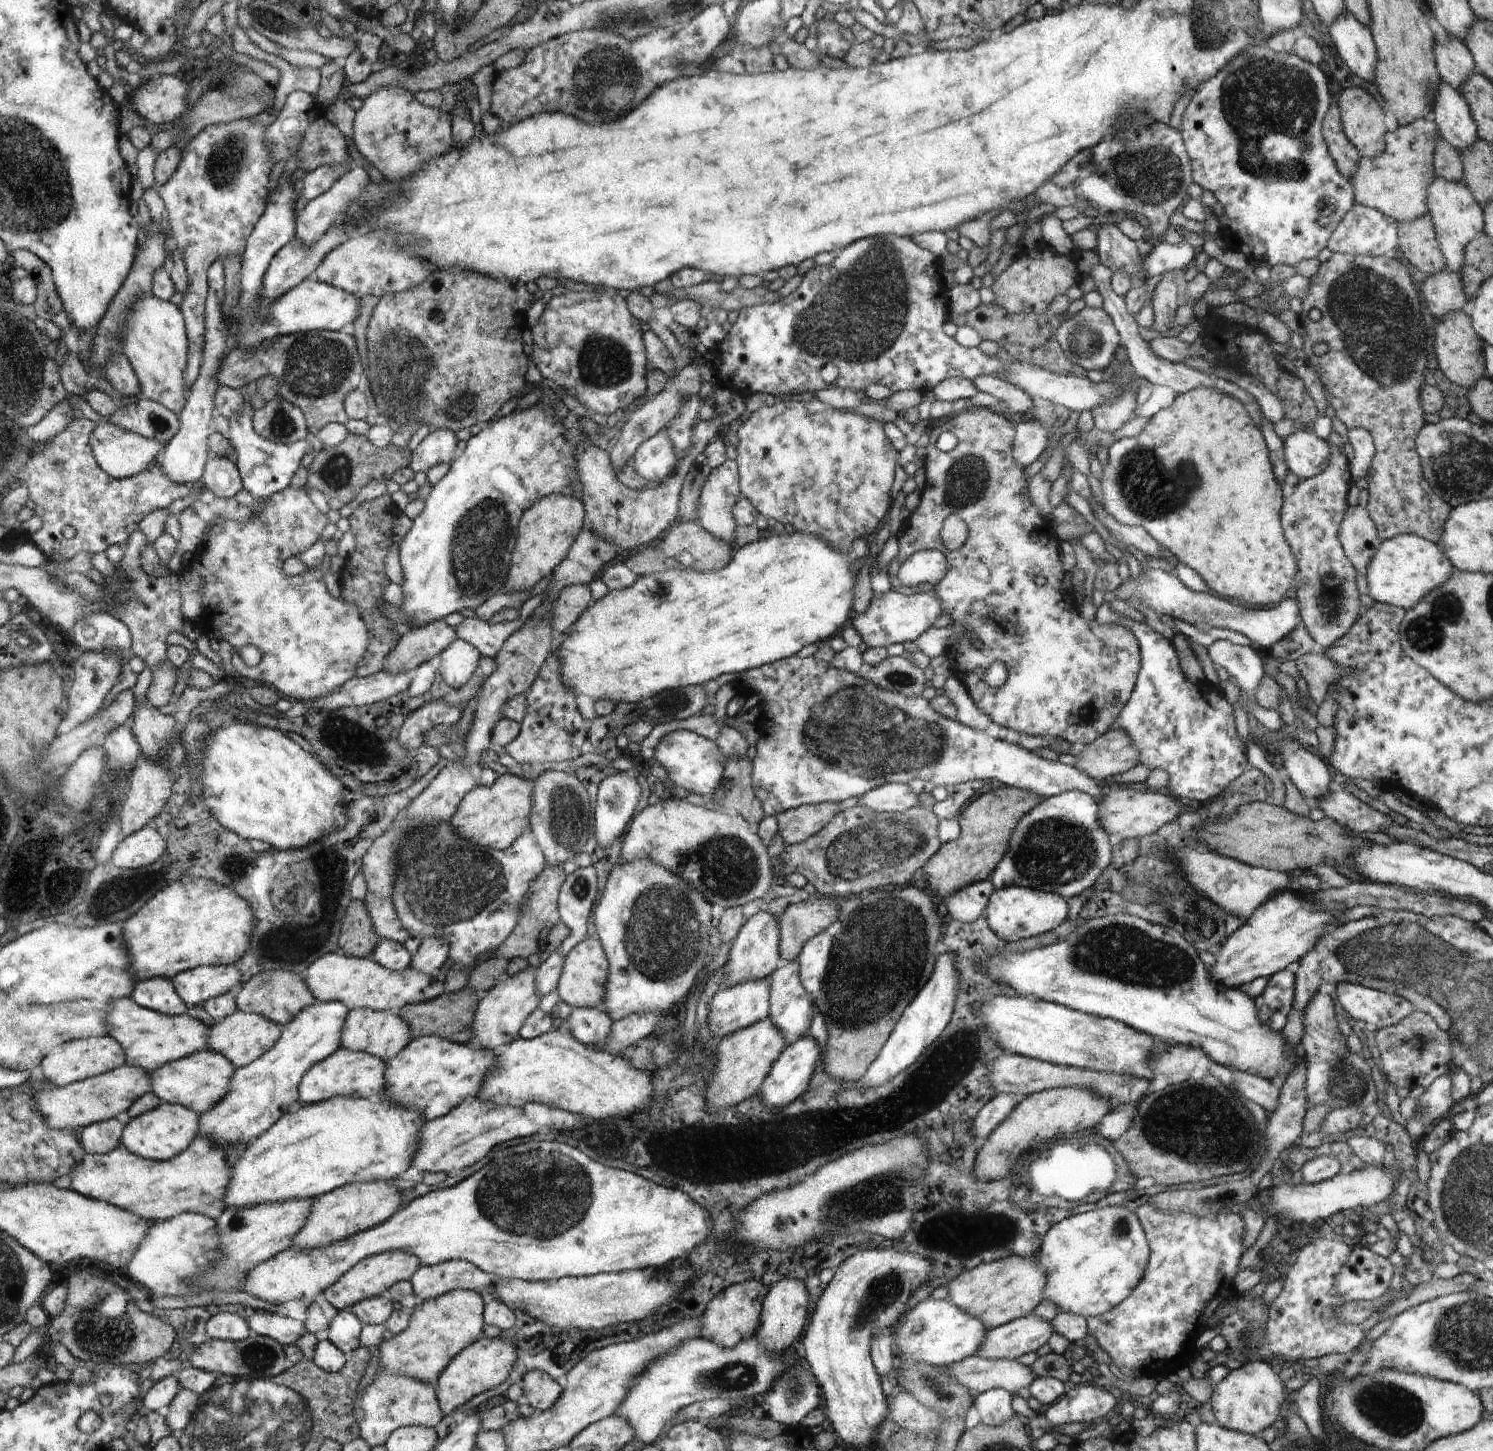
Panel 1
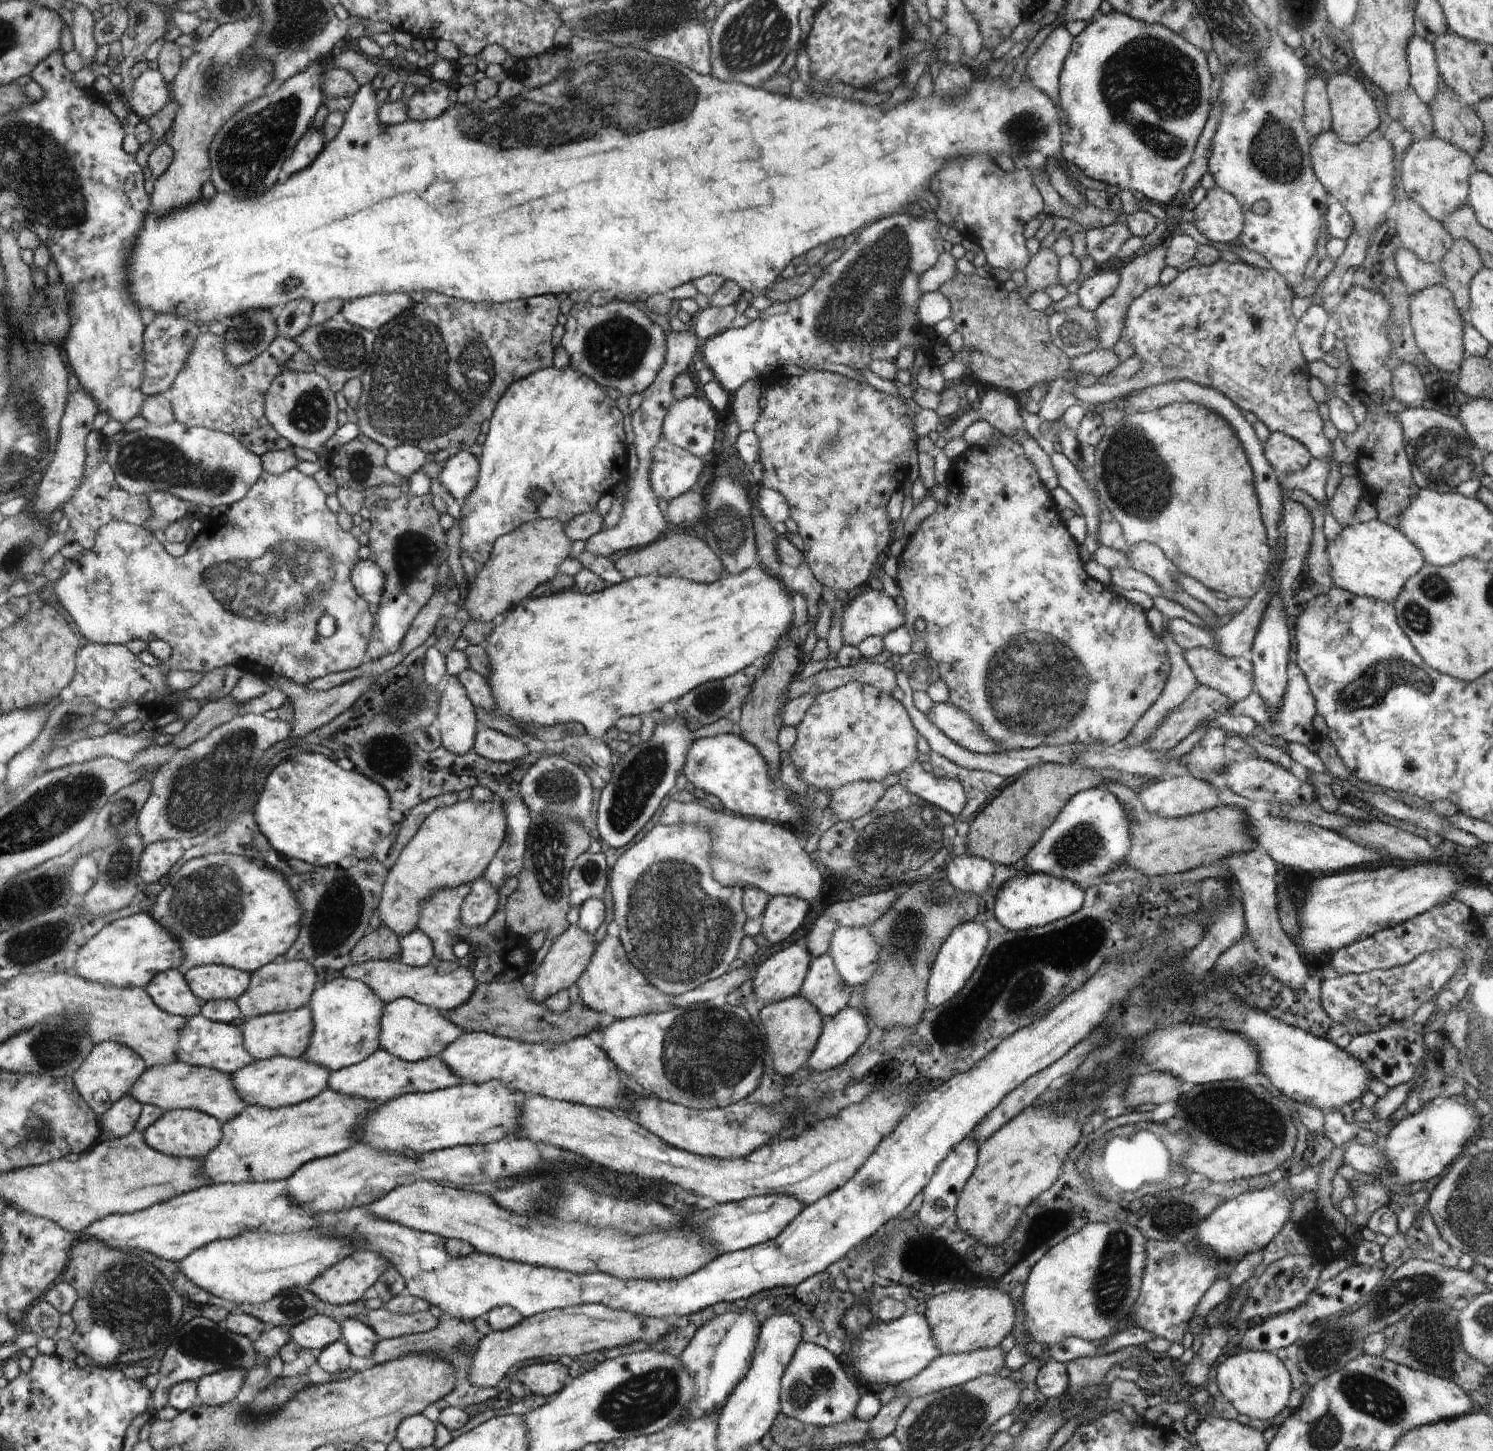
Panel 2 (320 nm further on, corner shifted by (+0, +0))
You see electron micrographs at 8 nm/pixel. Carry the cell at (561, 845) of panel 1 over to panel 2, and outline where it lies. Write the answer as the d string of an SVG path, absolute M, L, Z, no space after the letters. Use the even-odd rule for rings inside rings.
M557 755L539 758L522 777L519 793L532 812L556 811L565 817L588 824L592 806L592 786L584 768Z

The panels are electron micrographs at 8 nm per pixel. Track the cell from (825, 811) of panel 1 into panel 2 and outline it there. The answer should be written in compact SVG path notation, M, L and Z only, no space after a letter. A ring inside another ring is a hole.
M854 781L840 787L836 792L830 792L832 796L828 806L832 807L840 821L853 821L874 809L876 803L884 796L886 789L884 781Z

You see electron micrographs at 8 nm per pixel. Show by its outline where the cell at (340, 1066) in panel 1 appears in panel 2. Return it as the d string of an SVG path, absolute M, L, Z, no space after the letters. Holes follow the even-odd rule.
M380 1048L362 1063L331 1072L328 1087L350 1096L384 1103L402 1095L438 1091L460 1084L461 1078L440 1057L428 1057L416 1062L405 1061Z

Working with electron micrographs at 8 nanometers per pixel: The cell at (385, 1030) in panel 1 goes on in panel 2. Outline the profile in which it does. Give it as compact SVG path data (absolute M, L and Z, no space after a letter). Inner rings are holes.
M406 997L386 1004L381 1019L381 1048L405 1061L438 1057L464 1034L466 1032L448 1018L448 1012Z

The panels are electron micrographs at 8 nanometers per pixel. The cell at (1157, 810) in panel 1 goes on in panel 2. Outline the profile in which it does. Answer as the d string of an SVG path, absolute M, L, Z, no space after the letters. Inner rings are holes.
M1190 773L1168 780L1154 780L1138 793L1139 801L1145 811L1156 813L1159 817L1180 818L1212 810L1220 804L1219 789L1208 781L1195 778Z

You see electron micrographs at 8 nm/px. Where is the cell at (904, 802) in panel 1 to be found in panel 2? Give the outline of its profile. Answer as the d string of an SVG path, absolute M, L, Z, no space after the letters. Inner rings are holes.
M919 760L899 773L899 784L905 786L907 795L922 798L952 816L959 815L966 806L966 791L958 779L944 778L945 776L938 778L933 773L926 772Z

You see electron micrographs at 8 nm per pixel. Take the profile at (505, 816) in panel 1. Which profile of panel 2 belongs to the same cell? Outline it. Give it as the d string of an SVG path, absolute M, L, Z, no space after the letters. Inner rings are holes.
M498 798L477 805L472 799L436 809L401 850L385 877L384 892L376 910L382 925L399 937L418 930L421 906L438 891L452 891L483 878L507 834L505 813Z

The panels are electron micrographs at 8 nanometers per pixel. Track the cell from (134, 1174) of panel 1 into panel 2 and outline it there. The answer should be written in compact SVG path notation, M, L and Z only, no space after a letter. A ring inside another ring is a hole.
M330 1087L314 1099L290 1107L269 1109L258 1105L248 1106L236 1119L222 1123L224 1136L220 1146L207 1157L200 1159L205 1162L209 1184L238 1184L246 1181L261 1183L287 1179L314 1159L330 1158L354 1147L361 1140L361 1131L369 1116L372 1117L380 1106L378 1101L336 1092Z

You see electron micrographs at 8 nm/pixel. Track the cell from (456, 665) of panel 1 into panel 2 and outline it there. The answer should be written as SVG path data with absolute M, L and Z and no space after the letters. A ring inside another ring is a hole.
M445 674L437 690L441 692L437 710L441 745L448 752L465 755L473 750L479 727L475 706L455 676Z

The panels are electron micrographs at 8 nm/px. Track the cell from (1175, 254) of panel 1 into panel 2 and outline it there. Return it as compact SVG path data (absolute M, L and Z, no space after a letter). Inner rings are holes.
M1096 270L1091 275L1083 278L1077 291L1079 306L1085 311L1094 312L1103 300L1106 300L1119 283L1119 273Z

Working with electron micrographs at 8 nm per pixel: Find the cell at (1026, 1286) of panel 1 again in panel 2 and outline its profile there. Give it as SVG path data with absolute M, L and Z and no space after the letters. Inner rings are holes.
M970 1286L927 1300L924 1316L931 1325L931 1335L940 1355L971 1353L1000 1346L1014 1326L1015 1305L1008 1293L992 1286Z

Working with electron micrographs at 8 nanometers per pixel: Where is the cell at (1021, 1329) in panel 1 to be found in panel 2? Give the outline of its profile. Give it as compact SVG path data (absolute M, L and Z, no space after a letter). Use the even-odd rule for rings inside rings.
M1000 1346L971 1353L938 1355L920 1374L894 1385L897 1388L897 1396L904 1396L908 1401L911 1401L922 1398L931 1392L959 1387L980 1375L998 1374L998 1370L1004 1366L1004 1356L1006 1355Z

